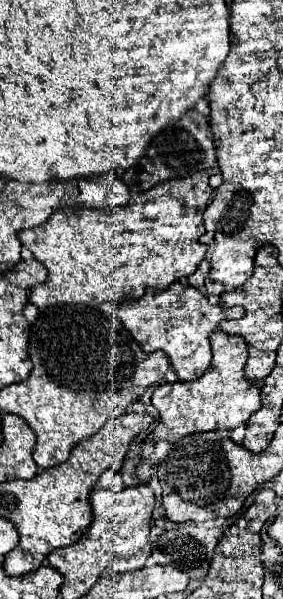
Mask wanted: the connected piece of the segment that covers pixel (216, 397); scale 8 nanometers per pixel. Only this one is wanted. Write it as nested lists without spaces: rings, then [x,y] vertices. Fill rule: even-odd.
[[[216,330],[210,334],[212,342],[212,364],[206,374],[194,382],[162,384],[152,394],[152,406],[158,410],[160,423],[156,436],[151,442],[161,440],[176,442],[192,430],[224,430],[230,432],[236,426],[248,422],[248,418],[260,410],[260,388],[256,382],[244,378],[244,364],[248,358],[248,346],[244,338]]]

